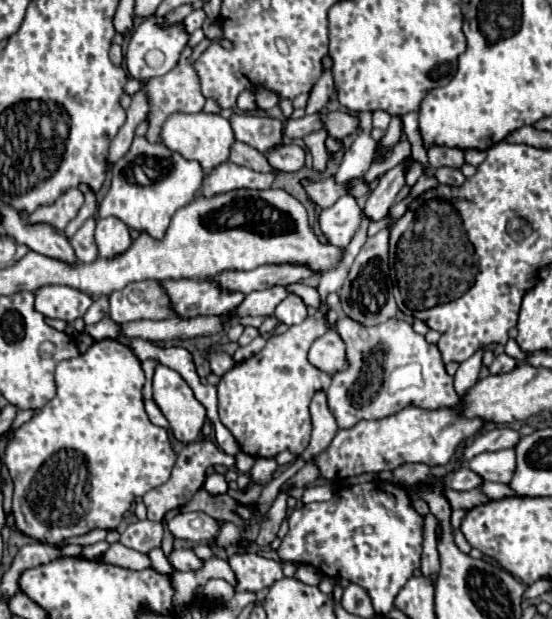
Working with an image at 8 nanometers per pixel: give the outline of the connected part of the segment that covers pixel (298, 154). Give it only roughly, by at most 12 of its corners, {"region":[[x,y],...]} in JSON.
{"region":[[280,146],[266,158],[274,170],[300,170],[304,150]]}

